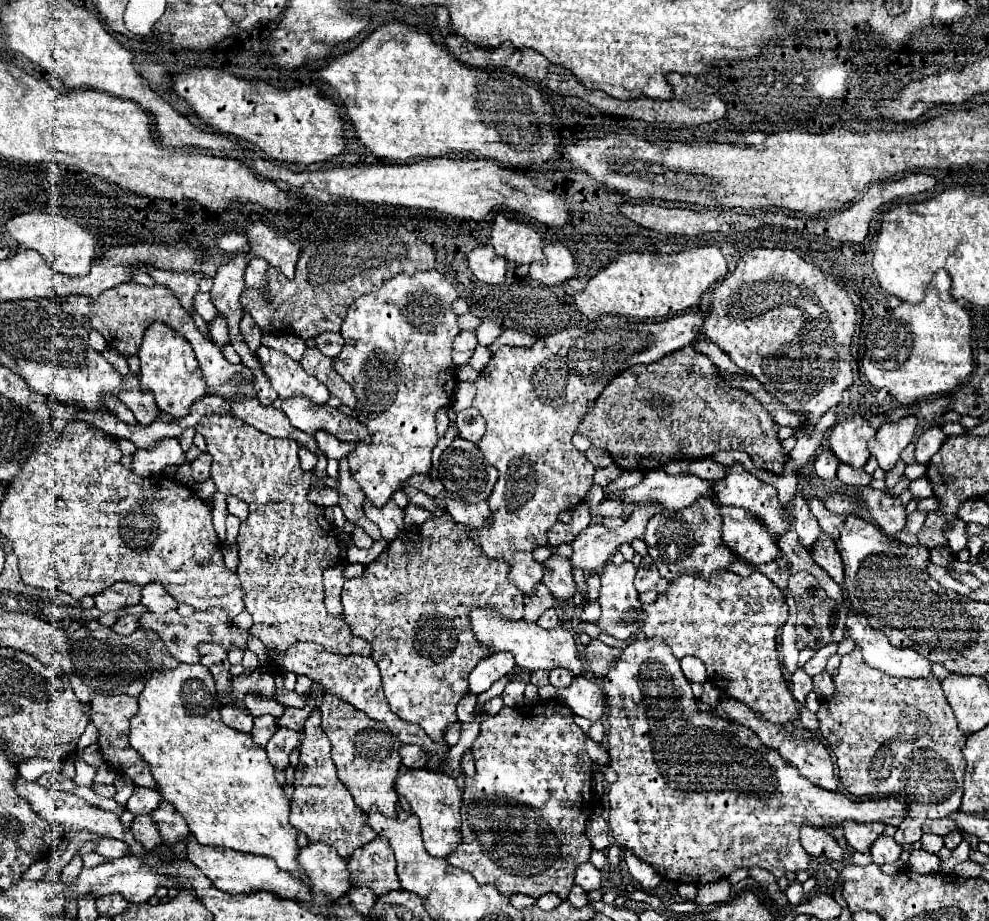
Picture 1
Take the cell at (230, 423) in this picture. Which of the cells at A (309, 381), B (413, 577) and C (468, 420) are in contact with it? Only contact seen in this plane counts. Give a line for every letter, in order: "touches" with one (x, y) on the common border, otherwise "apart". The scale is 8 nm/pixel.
A: apart
B: touches (358, 636)
C: apart

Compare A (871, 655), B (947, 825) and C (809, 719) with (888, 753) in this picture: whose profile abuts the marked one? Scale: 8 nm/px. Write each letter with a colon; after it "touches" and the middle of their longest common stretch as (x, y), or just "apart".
A: touches (888, 673)
B: touches (931, 818)
C: touches (819, 723)

